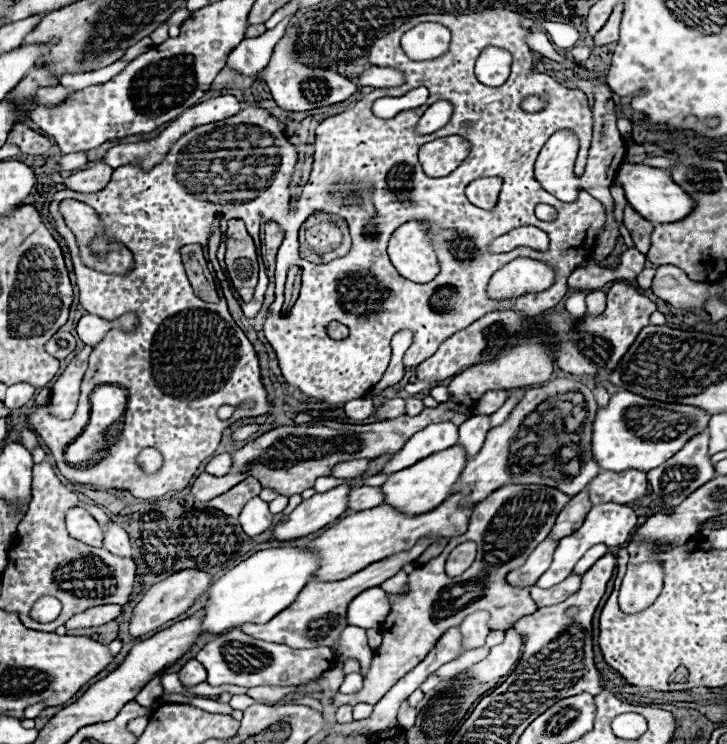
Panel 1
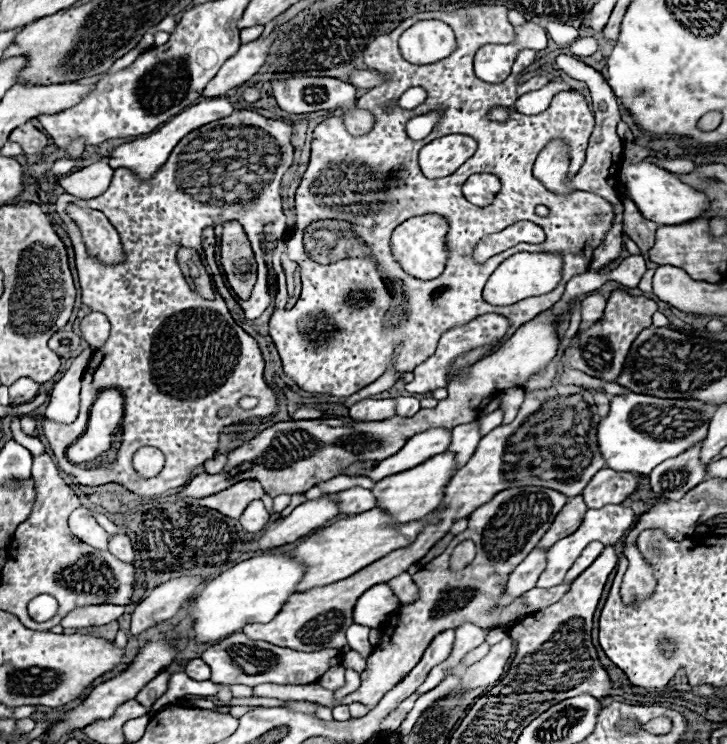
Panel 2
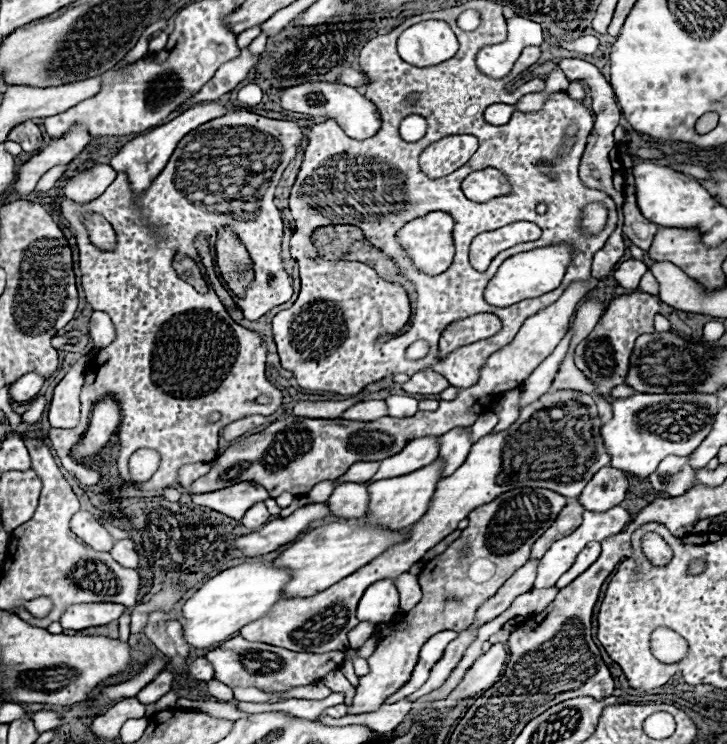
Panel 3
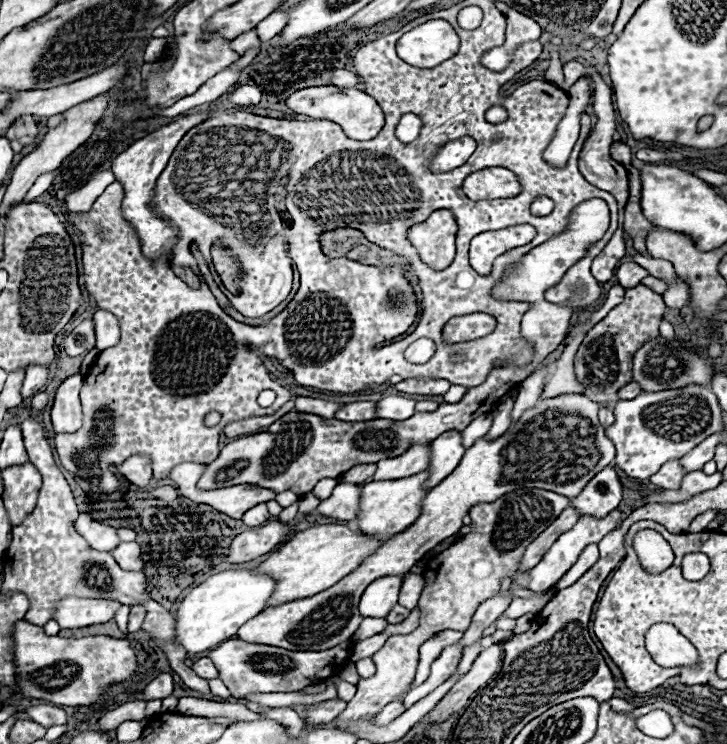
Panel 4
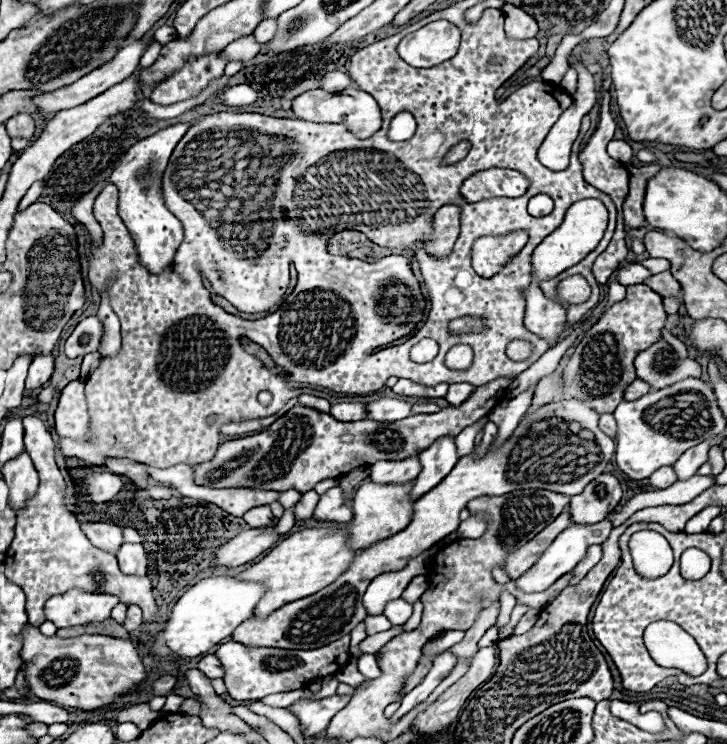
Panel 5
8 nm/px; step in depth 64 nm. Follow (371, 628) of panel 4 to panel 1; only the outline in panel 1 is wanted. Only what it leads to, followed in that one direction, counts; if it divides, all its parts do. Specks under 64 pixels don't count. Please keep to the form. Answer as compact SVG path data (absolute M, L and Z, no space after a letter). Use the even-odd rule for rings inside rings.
M348 626L340 634L340 642L334 644L332 650L336 652L336 662L356 658L360 662L360 666L362 666L362 674L366 674L366 670L370 666L370 660L374 656L374 650L368 646L366 630L358 628L358 626Z

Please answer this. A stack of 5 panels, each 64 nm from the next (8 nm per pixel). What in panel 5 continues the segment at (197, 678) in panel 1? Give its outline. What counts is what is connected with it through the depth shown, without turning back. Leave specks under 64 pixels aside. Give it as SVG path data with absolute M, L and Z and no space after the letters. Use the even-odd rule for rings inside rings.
M208 654L198 662L198 670L202 670L208 678L224 678L222 662L216 658L216 654Z

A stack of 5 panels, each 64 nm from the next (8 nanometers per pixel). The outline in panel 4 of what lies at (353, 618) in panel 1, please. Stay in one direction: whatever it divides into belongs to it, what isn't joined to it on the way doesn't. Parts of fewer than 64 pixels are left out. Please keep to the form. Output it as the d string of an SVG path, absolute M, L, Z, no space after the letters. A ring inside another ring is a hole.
M406 574L376 578L366 588L366 592L362 594L362 600L360 600L362 616L380 616L380 618L386 618L390 608L398 602L398 594L400 594L404 576Z

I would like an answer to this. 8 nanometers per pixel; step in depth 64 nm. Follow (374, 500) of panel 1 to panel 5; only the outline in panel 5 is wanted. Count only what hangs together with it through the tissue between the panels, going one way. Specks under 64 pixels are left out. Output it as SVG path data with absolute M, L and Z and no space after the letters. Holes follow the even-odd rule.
M330 488L326 494L322 494L312 518L318 522L324 520L324 522L334 522L334 524L350 522L352 520L352 506L344 504L342 488Z

